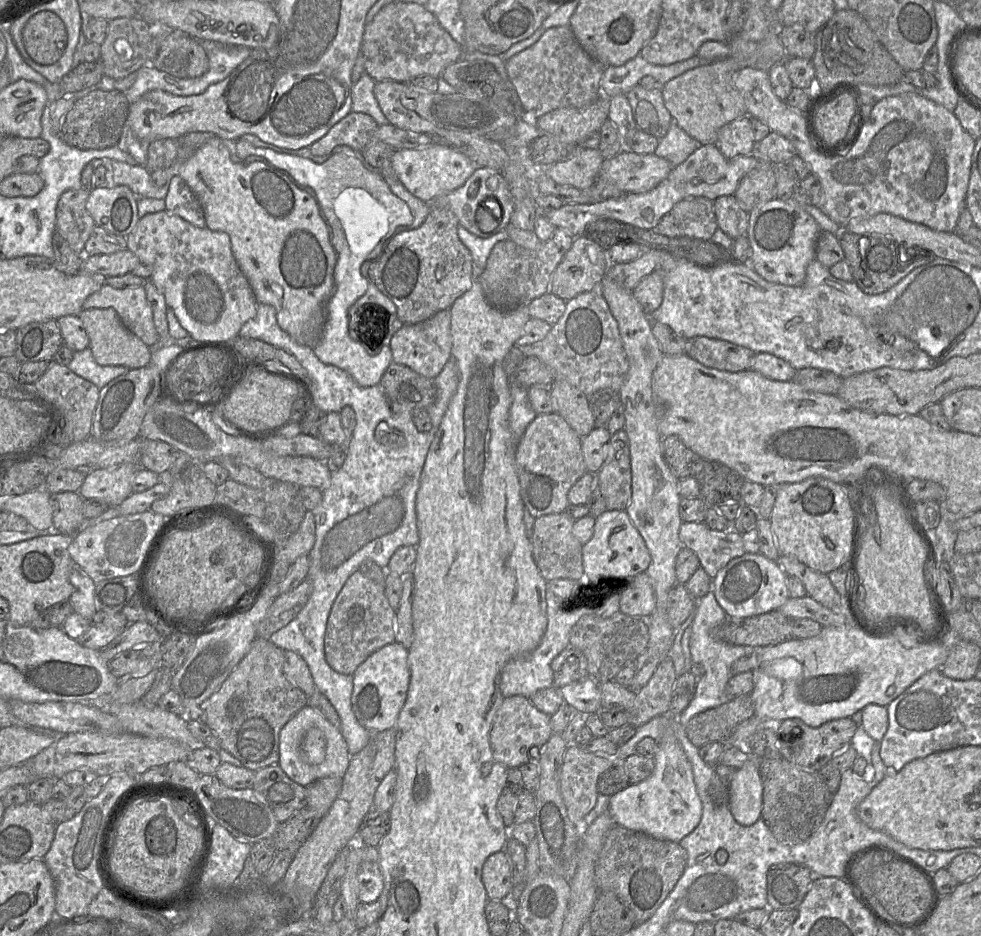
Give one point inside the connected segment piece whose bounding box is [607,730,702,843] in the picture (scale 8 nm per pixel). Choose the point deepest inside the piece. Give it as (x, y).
(666, 806)

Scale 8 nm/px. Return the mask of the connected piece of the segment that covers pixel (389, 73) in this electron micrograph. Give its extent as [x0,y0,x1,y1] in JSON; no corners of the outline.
[360,2,463,83]

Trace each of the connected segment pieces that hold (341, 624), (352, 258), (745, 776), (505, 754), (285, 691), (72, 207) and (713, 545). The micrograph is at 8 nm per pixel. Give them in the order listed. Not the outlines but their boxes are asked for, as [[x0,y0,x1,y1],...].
[[325,572,396,675],[235,139,413,386],[728,762,763,826],[489,695,552,768],[200,638,308,772],[56,187,96,256],[679,522,743,579]]

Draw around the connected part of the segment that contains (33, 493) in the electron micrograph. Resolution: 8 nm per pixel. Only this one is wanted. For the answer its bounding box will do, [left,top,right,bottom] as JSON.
[3,489,54,530]

